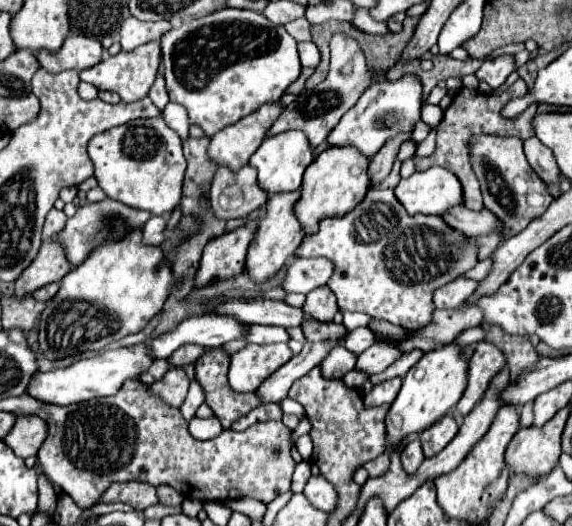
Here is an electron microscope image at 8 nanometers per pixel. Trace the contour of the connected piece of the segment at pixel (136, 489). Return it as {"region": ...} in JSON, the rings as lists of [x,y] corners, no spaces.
{"region":[[[122,482],[112,484],[102,496],[102,502],[124,502],[130,504],[134,510],[144,510],[156,504],[158,498],[156,488],[148,486],[148,482]]]}

